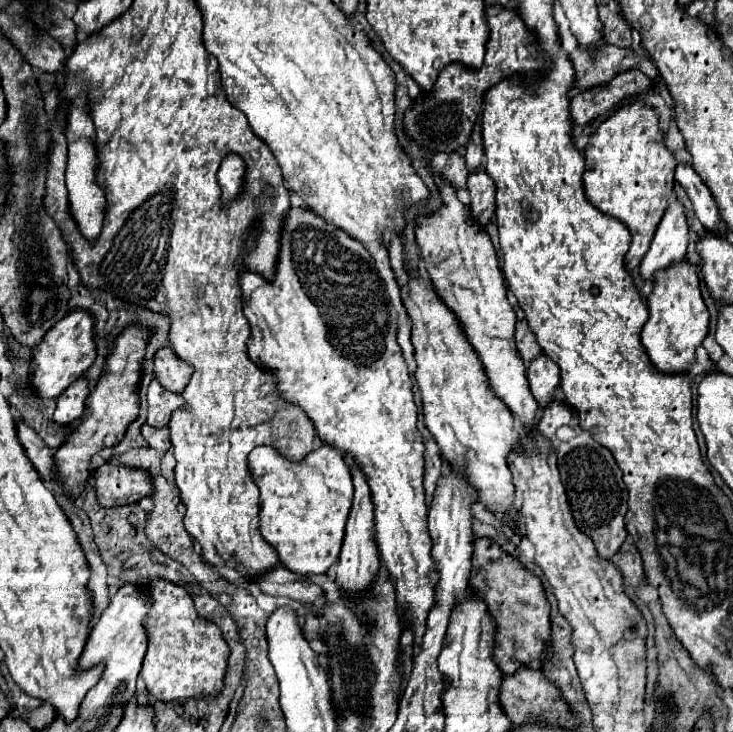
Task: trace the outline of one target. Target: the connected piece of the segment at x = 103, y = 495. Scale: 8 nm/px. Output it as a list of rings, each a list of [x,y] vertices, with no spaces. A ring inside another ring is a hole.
[[[105,462],[93,474],[93,486],[97,490],[97,502],[101,506],[121,506],[139,502],[143,496],[151,496],[153,488],[143,470],[127,468],[123,464]]]

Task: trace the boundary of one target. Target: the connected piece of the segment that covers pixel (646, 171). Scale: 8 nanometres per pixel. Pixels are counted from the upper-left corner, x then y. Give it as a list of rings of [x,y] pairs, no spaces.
[[[639,102],[627,104],[619,108],[613,116],[609,116],[597,130],[591,134],[589,144],[585,148],[585,174],[583,174],[583,184],[585,184],[585,194],[601,210],[603,214],[617,218],[623,222],[629,232],[631,232],[631,248],[625,256],[625,264],[629,264],[631,258],[641,260],[645,252],[649,250],[649,244],[653,240],[653,234],[669,206],[669,198],[673,196],[673,186],[675,186],[675,166],[677,160],[673,154],[665,148],[663,144],[663,132],[657,126],[657,112],[649,106],[643,106]]]

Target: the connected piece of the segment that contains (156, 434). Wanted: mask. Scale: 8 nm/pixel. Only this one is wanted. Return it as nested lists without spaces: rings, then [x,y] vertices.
[[[149,424],[141,426],[141,436],[147,440],[147,444],[159,452],[165,452],[171,448],[169,442],[169,430],[167,428],[151,428]]]

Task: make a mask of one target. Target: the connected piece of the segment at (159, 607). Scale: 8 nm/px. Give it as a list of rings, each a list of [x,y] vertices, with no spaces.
[[[155,578],[147,584],[145,596],[149,598],[149,612],[145,618],[149,648],[143,660],[141,678],[145,680],[147,690],[157,700],[219,694],[229,656],[229,646],[223,640],[221,630],[195,612],[193,598],[179,584]]]

